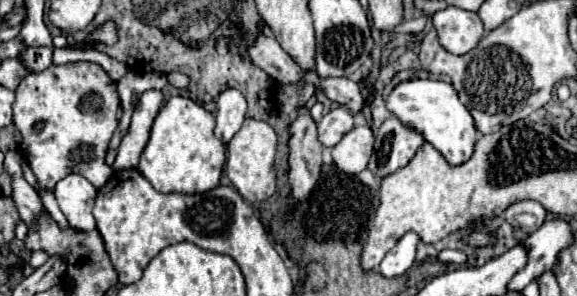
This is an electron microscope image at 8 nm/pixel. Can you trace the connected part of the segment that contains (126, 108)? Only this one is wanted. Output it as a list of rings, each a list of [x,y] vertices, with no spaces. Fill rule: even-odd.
[[[128,71],[120,81],[118,81],[118,95],[120,95],[120,101],[122,101],[122,117],[120,117],[120,123],[114,131],[114,137],[110,139],[110,145],[108,145],[109,151],[116,151],[122,137],[126,135],[128,131],[128,125],[130,125],[130,117],[132,117],[132,111],[134,111],[134,105],[138,103],[140,95],[148,89],[162,89],[166,87],[168,81],[166,81],[166,75],[160,75],[160,73],[136,73],[136,71]]]

